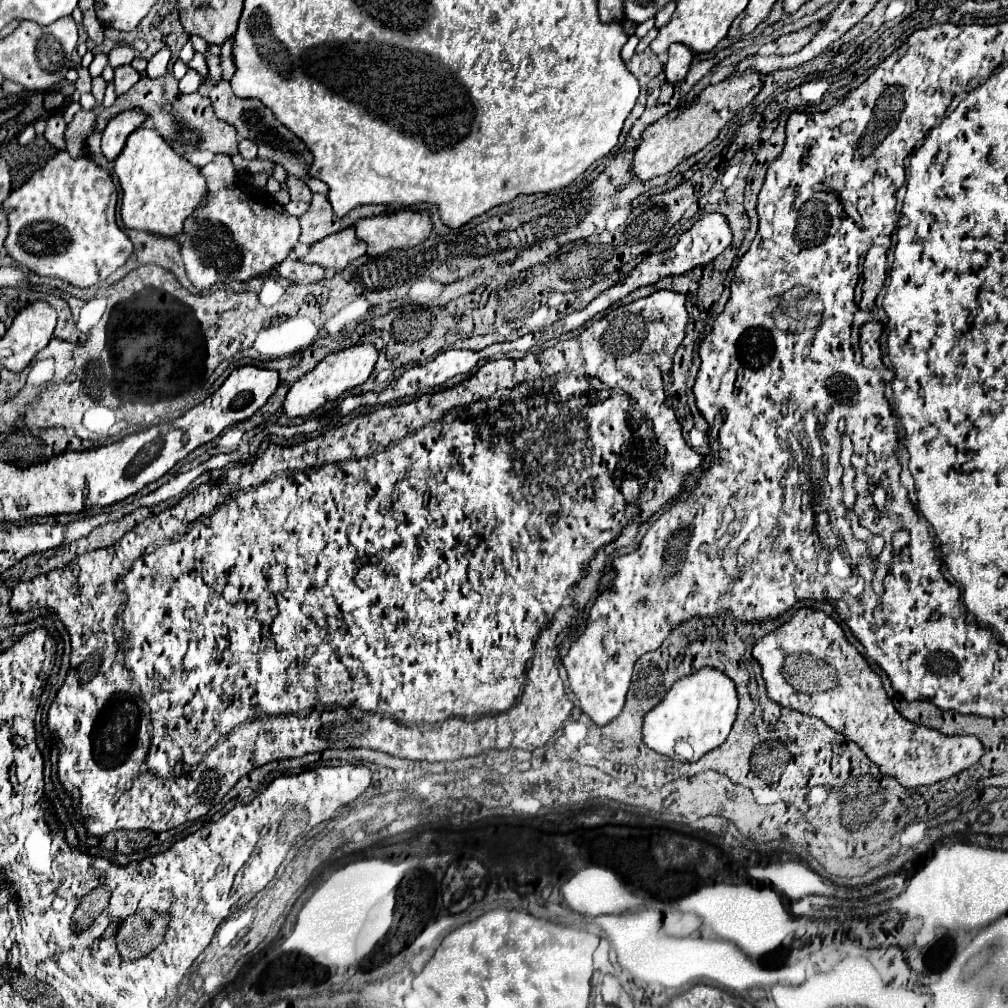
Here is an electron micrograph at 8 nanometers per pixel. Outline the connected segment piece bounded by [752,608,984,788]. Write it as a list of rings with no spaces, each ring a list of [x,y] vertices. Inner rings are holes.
[[[796,610],[786,624],[762,636],[752,654],[762,666],[772,702],[822,718],[830,728],[856,742],[880,766],[882,774],[894,776],[906,788],[946,780],[976,764],[984,752],[976,736],[944,736],[904,720],[888,698],[880,676],[848,642],[840,624],[824,612]]]

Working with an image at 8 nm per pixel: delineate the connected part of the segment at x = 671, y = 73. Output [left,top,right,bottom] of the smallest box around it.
[664,44,692,84]

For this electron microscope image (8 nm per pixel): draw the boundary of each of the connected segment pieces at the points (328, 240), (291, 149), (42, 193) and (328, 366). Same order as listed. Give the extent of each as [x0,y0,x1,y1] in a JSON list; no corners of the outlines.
[[302,226,366,272],[210,80,312,180],[4,150,134,288],[284,342,378,418]]

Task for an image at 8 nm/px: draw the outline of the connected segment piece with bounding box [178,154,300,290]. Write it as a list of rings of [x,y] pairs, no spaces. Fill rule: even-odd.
[[[218,154],[214,162],[206,164],[200,172],[204,174],[208,184],[208,192],[210,192],[208,202],[194,210],[194,214],[184,222],[184,232],[178,236],[188,278],[192,280],[196,288],[206,290],[216,282],[226,282],[226,280],[246,282],[254,276],[268,274],[280,260],[288,256],[290,248],[298,242],[298,236],[300,236],[298,218],[290,216],[284,210],[284,206],[280,206],[266,190],[256,190],[248,186],[248,182],[240,180],[236,176],[230,156],[226,154]]]

